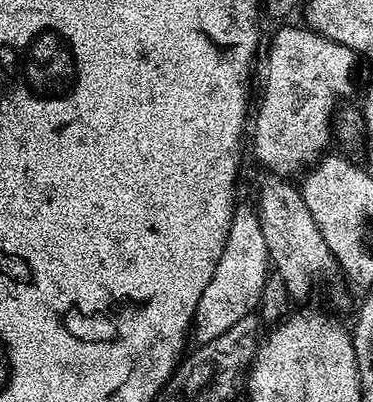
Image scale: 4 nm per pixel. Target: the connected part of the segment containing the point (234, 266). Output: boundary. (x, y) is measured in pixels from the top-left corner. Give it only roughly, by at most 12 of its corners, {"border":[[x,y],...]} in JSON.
{"border":[[237,207],[198,298],[197,345],[257,311],[270,276],[255,207]]}

